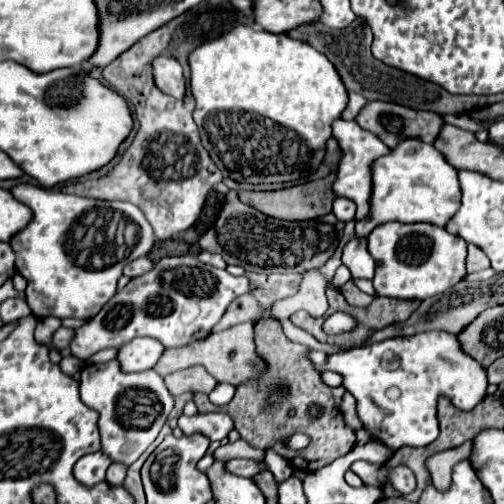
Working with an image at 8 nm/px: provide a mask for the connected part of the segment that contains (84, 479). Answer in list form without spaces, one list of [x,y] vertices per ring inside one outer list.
[[[103,450],[91,452],[91,454],[85,454],[77,460],[73,474],[81,484],[93,486],[93,484],[99,484],[105,480],[105,472],[107,472],[109,464],[111,464],[111,460]]]

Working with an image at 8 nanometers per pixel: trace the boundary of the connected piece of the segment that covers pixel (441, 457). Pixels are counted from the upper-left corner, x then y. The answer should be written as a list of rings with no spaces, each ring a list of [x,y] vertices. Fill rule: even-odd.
[[[465,442],[461,446],[455,446],[455,448],[447,448],[447,450],[441,450],[441,452],[435,452],[427,458],[425,466],[427,470],[431,472],[431,478],[433,478],[433,484],[441,490],[445,490],[449,484],[451,484],[451,468],[465,456],[467,448],[471,446],[471,442]]]

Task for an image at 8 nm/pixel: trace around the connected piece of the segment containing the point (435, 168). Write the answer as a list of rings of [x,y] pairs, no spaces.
[[[403,140],[389,156],[381,156],[373,162],[373,216],[355,224],[355,234],[367,238],[369,232],[389,220],[397,222],[429,222],[445,226],[461,206],[461,184],[457,170],[437,152],[421,140]]]

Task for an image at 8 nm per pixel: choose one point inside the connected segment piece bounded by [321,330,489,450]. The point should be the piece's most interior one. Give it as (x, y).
(396, 383)

